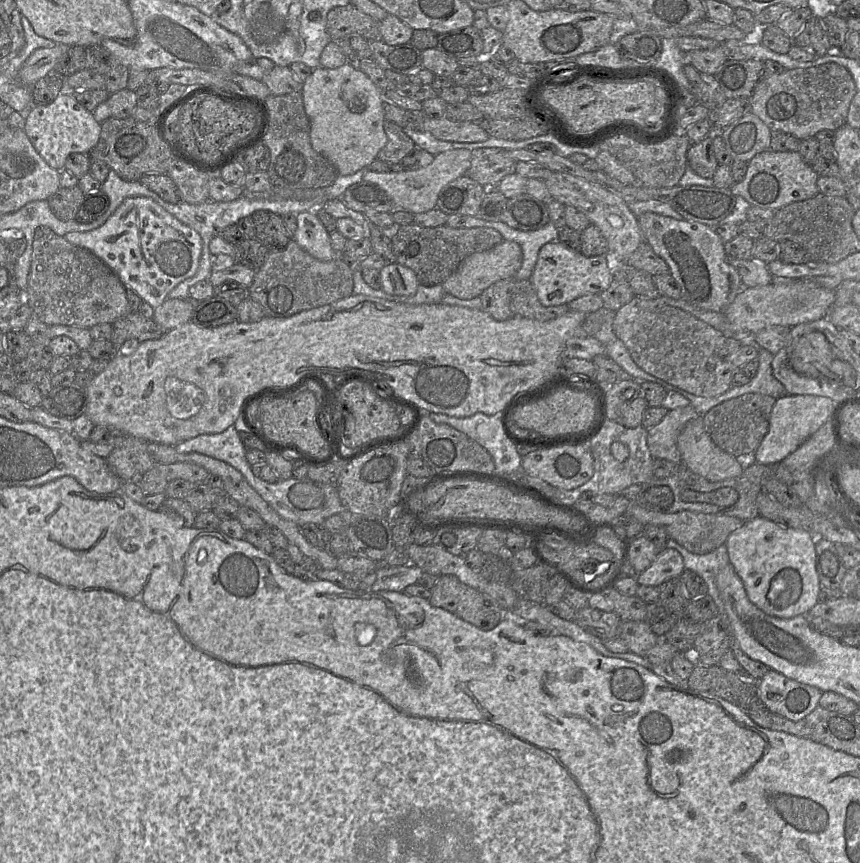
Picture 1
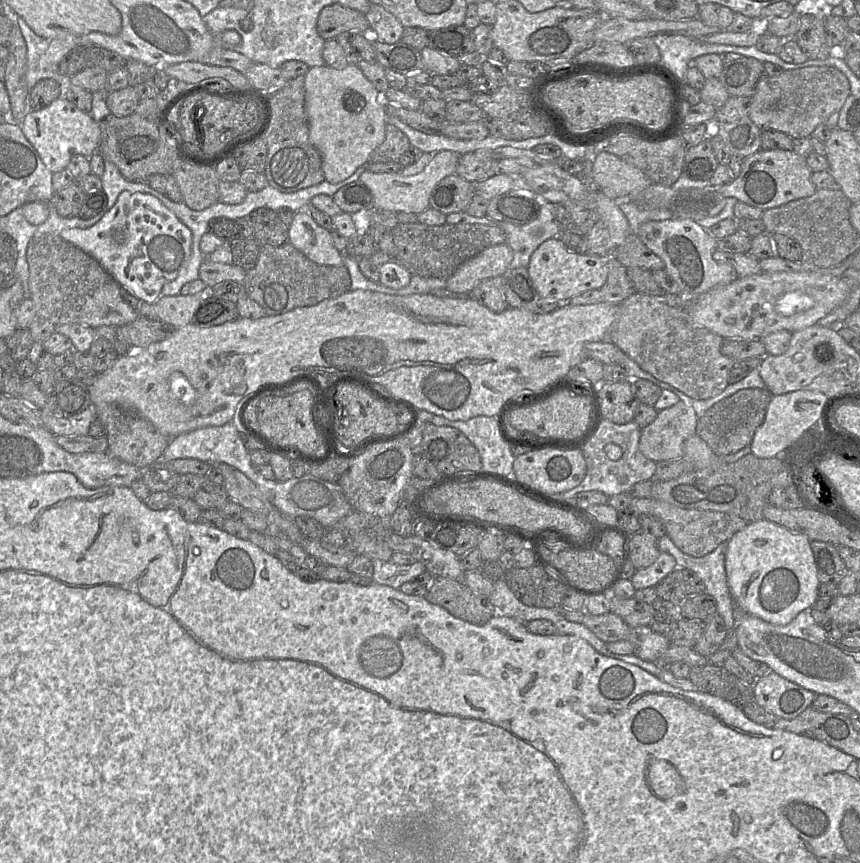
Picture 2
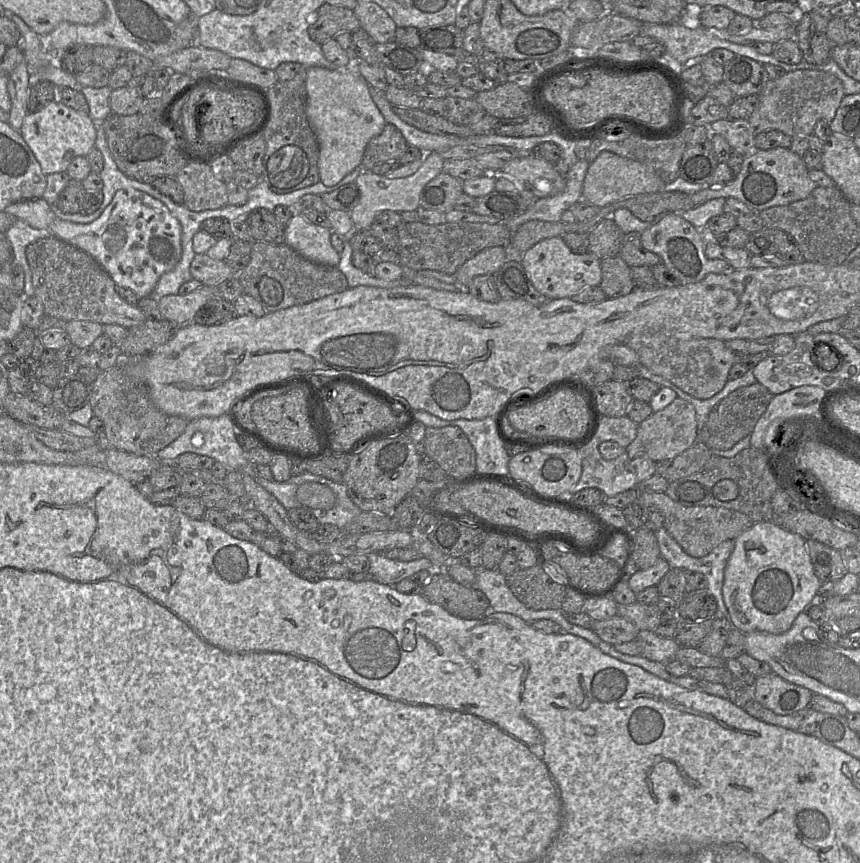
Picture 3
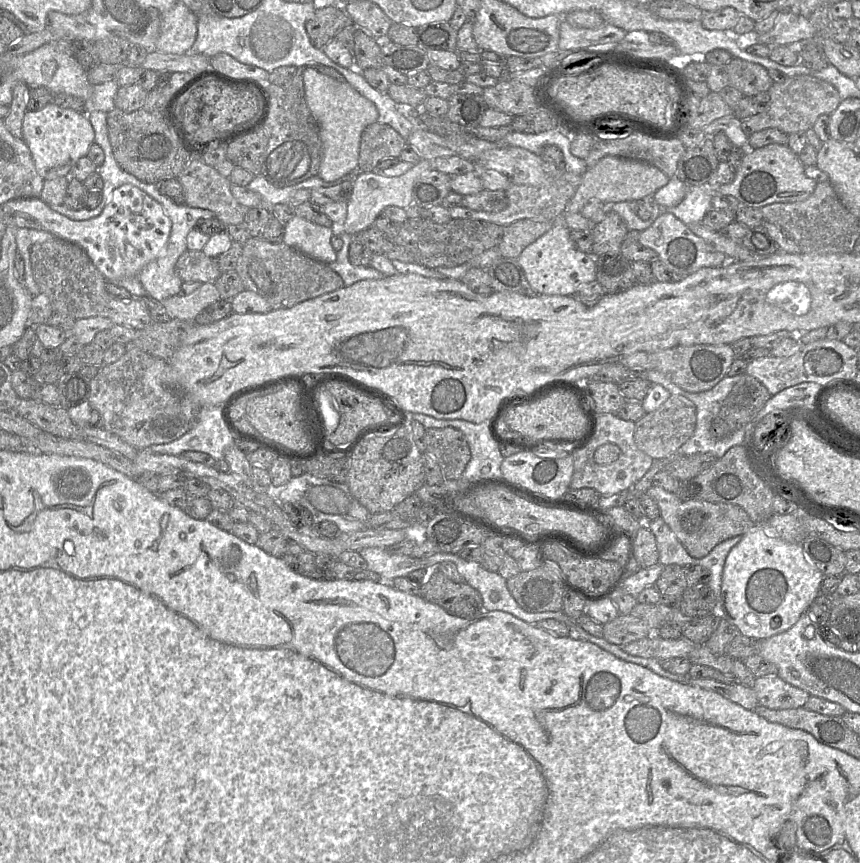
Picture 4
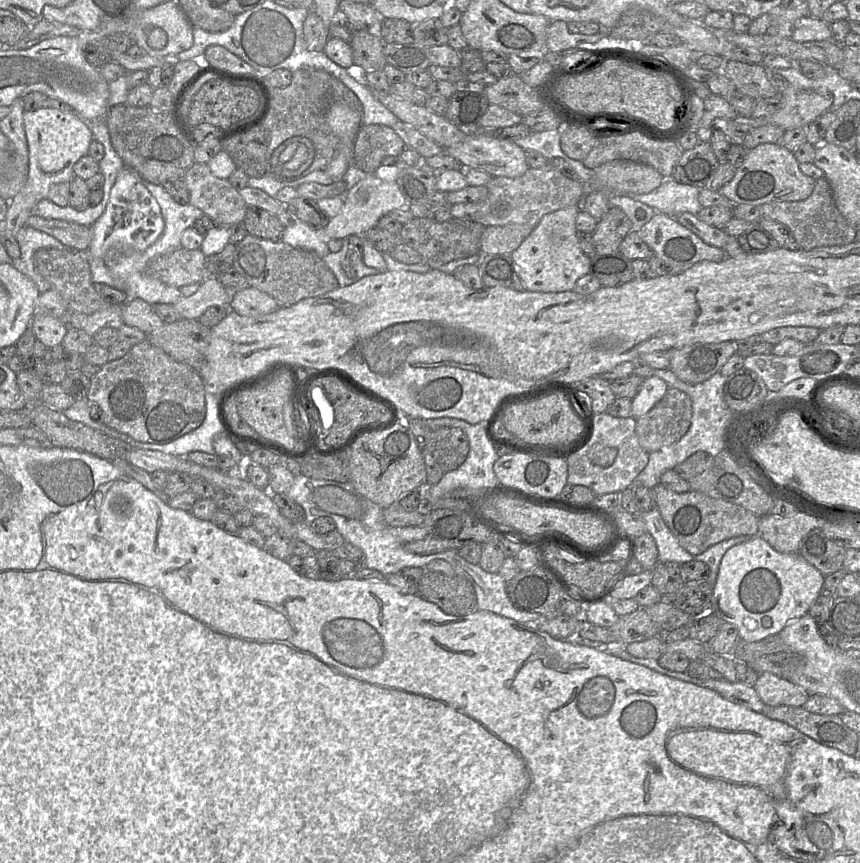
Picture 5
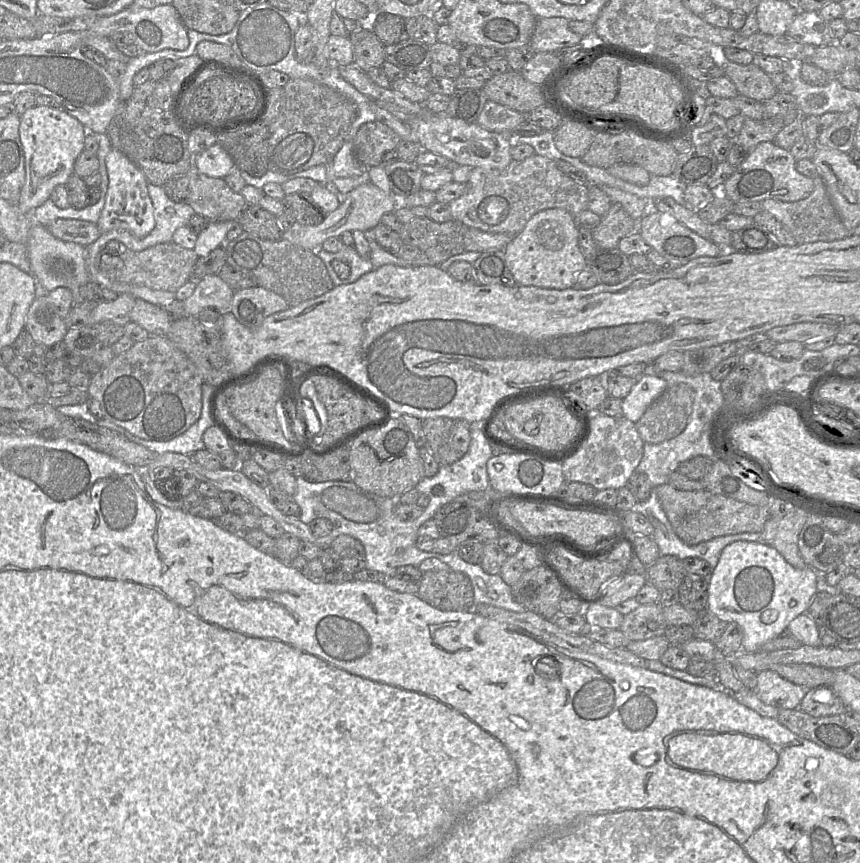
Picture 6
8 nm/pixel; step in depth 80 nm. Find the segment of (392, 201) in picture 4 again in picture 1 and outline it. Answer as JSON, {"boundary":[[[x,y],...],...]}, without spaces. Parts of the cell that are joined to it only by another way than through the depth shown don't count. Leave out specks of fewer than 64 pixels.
{"boundary":[[[456,149],[441,152],[425,167],[404,169],[400,172],[367,171],[362,180],[371,182],[384,190],[396,204],[396,208],[419,214],[435,209],[441,192],[454,180],[467,174],[471,164],[470,150]]]}

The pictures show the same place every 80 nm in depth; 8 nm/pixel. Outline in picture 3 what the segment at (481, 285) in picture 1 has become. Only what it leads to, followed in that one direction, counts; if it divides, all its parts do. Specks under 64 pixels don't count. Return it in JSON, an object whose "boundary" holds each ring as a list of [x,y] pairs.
{"boundary":[[[491,247],[467,260],[454,275],[460,287],[467,288],[474,277],[493,275],[506,261],[506,247]]]}

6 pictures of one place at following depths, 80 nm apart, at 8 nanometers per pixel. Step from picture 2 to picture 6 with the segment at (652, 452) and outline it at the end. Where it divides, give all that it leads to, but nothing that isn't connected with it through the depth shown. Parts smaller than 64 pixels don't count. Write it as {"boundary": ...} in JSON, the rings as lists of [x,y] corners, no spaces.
{"boundary":[[[689,385],[668,386],[635,423],[643,442],[657,444],[678,436],[689,421],[693,399]]]}

